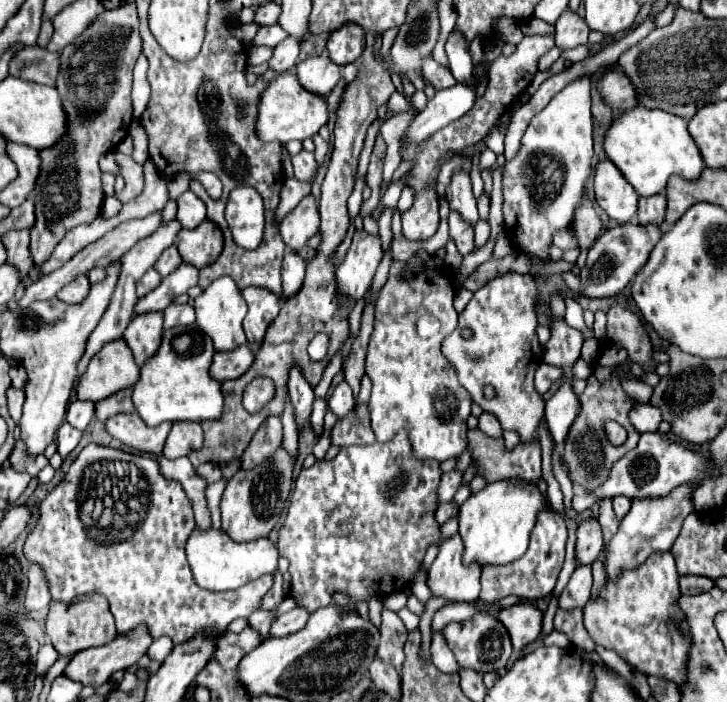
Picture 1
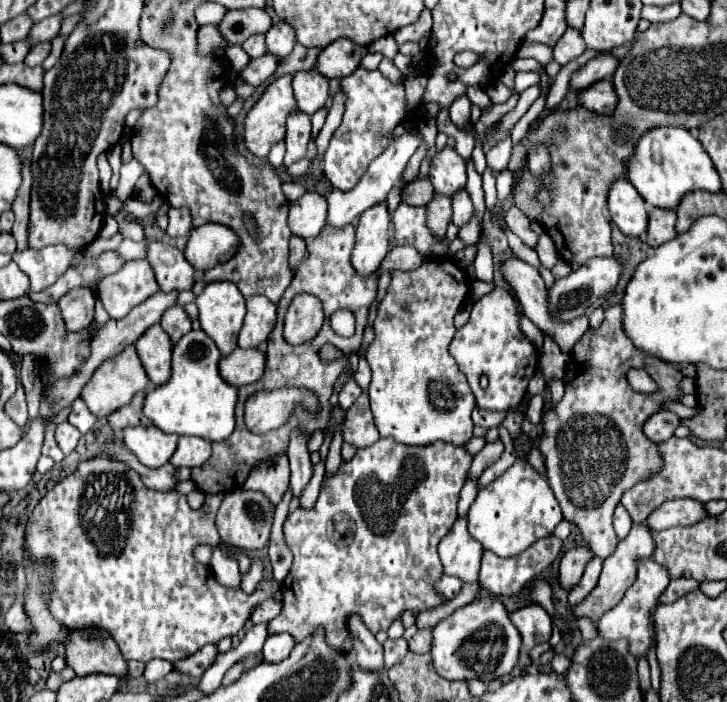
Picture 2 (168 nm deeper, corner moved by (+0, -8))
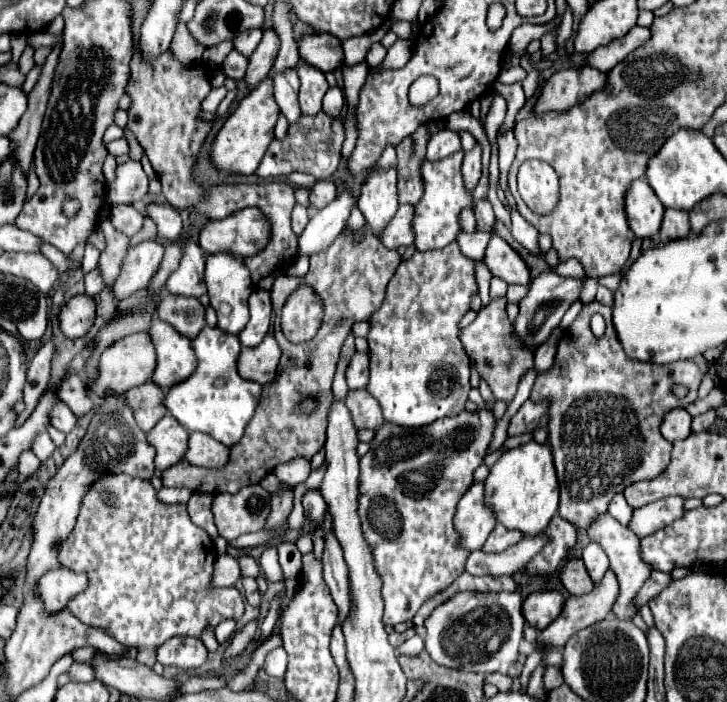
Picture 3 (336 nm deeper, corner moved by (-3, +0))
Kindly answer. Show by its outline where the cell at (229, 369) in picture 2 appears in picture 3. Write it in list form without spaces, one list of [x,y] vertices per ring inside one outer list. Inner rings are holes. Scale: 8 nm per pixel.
[[[266,336],[264,342],[256,348],[242,348],[240,360],[238,360],[238,372],[242,378],[258,382],[258,384],[270,384],[276,378],[276,368],[280,362],[282,350],[274,336]]]

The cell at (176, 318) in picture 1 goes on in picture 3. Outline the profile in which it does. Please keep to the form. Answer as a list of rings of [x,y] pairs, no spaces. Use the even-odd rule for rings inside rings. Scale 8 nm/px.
[[[166,294],[156,306],[156,316],[188,338],[198,336],[198,330],[206,326],[204,312],[206,310],[198,298],[186,298],[178,294]]]

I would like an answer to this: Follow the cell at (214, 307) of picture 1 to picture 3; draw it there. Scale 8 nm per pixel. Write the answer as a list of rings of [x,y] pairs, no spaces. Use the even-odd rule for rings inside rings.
[[[216,252],[206,256],[204,282],[210,296],[210,306],[216,310],[218,328],[228,334],[238,334],[248,322],[248,296],[252,292],[252,280],[248,268],[242,260],[234,258],[230,252]]]

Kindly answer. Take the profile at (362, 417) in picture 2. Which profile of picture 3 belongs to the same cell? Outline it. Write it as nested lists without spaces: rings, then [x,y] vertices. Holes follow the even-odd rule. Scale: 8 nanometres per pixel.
[[[366,388],[362,390],[350,390],[346,396],[346,406],[352,412],[352,420],[356,428],[378,428],[382,424],[382,408],[380,404],[370,396]]]

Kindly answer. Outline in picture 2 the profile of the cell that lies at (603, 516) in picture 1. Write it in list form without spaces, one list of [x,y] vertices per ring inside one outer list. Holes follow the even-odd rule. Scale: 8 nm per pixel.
[[[613,304],[605,310],[603,324],[597,330],[589,328],[579,340],[579,344],[575,344],[569,366],[567,366],[567,374],[565,374],[565,396],[555,408],[543,414],[539,450],[543,452],[543,458],[545,458],[547,480],[551,484],[551,490],[555,492],[555,498],[559,500],[563,518],[579,526],[587,546],[595,552],[595,556],[603,560],[609,558],[619,544],[619,538],[615,536],[615,530],[613,530],[613,510],[619,504],[623,492],[631,488],[637,480],[643,480],[661,468],[657,444],[647,440],[647,436],[643,434],[643,424],[651,414],[659,412],[661,402],[677,400],[679,382],[681,382],[681,372],[677,368],[659,360],[657,356],[651,356],[635,348],[635,344],[623,330],[623,308],[621,304]],[[629,368],[647,370],[649,376],[659,384],[657,392],[641,394],[631,390],[625,378]]]

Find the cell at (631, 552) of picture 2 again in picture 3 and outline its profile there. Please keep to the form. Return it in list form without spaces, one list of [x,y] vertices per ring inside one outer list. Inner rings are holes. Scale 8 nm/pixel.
[[[608,570],[590,594],[570,596],[566,600],[566,606],[564,606],[562,614],[558,616],[558,620],[554,620],[554,624],[550,624],[550,628],[544,628],[542,632],[538,632],[536,648],[564,648],[564,644],[570,640],[570,636],[574,636],[582,628],[588,628],[590,624],[596,624],[598,620],[604,620],[610,614],[610,610],[616,602],[616,596],[618,596],[618,580],[616,580],[614,572]]]

